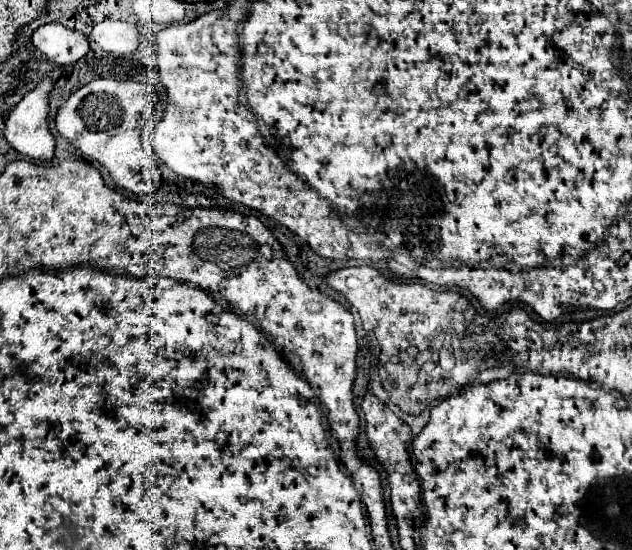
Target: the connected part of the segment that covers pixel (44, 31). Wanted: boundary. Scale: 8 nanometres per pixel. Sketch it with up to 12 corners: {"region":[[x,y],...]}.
{"region":[[58,22],[40,26],[32,42],[50,62],[88,54],[88,38]]}

